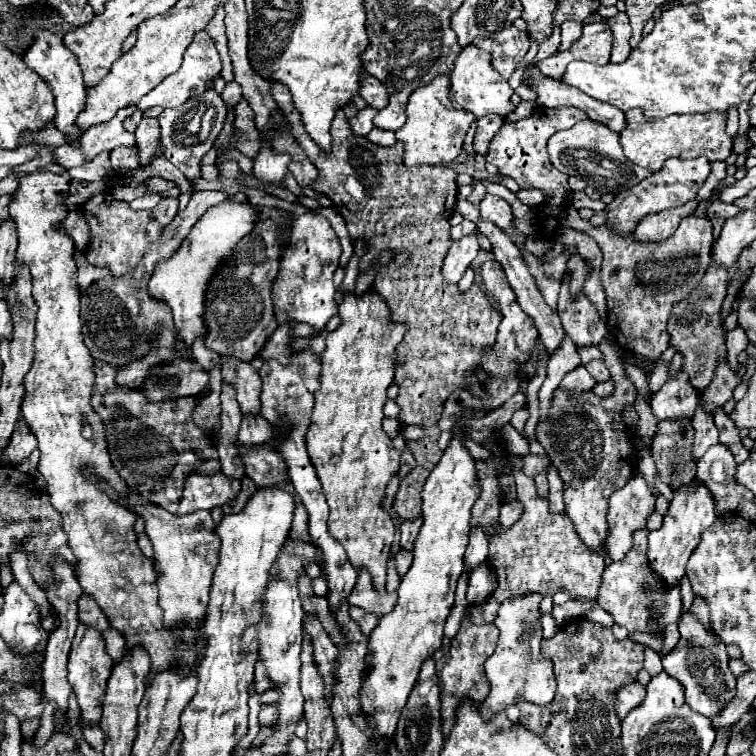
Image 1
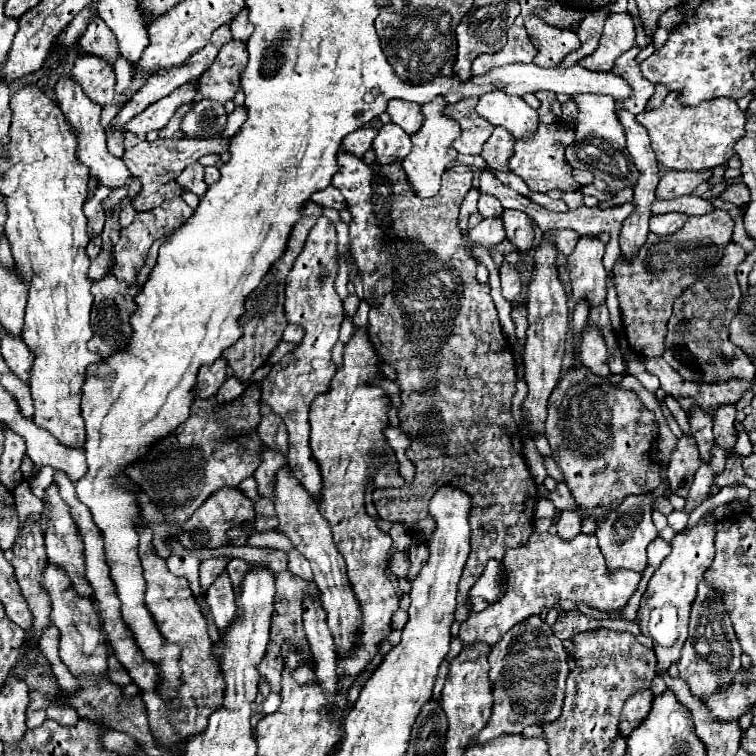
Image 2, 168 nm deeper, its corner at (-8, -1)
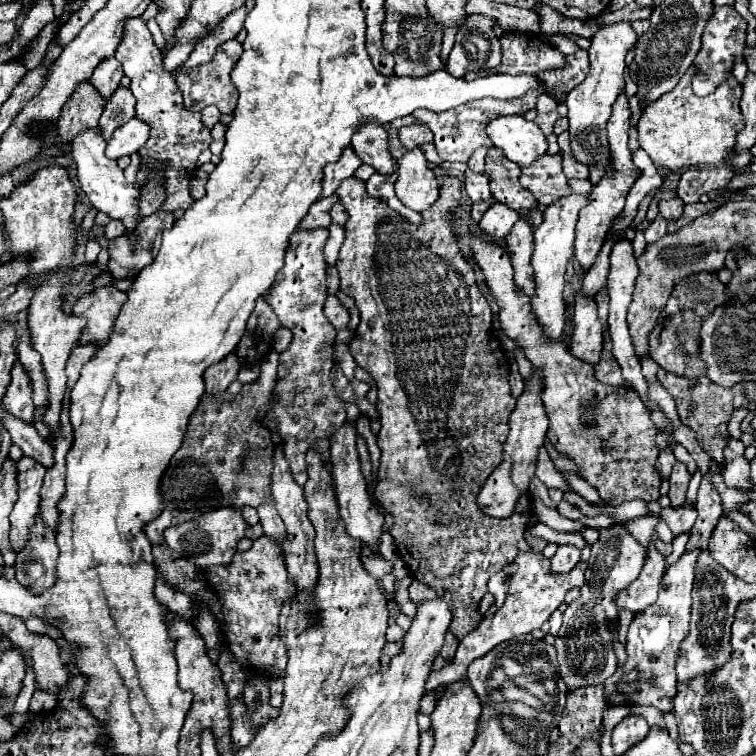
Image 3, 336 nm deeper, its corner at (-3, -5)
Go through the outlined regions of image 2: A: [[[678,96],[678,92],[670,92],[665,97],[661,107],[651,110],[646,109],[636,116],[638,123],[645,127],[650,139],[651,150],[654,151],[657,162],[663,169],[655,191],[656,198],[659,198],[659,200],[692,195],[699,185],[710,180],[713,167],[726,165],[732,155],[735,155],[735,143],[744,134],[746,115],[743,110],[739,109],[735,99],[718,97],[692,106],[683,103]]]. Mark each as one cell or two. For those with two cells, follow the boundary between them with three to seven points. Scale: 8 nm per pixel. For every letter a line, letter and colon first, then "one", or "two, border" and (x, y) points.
A: two, border (663, 170), (687, 170), (710, 170)

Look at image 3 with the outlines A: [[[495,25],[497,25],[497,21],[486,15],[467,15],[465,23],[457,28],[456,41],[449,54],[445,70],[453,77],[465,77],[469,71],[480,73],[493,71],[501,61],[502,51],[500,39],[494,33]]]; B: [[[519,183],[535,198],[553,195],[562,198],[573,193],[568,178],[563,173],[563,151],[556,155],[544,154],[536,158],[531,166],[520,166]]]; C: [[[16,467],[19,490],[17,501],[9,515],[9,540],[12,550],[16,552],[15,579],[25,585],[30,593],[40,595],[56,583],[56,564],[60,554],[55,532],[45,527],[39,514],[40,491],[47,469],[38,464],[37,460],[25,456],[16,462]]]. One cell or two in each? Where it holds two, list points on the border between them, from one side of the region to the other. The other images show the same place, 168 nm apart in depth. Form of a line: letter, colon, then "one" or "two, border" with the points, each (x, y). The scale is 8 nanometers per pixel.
A: one
B: one
C: two, border (38, 514), (34, 517), (33, 524), (29, 528), (25, 544), (16, 554)

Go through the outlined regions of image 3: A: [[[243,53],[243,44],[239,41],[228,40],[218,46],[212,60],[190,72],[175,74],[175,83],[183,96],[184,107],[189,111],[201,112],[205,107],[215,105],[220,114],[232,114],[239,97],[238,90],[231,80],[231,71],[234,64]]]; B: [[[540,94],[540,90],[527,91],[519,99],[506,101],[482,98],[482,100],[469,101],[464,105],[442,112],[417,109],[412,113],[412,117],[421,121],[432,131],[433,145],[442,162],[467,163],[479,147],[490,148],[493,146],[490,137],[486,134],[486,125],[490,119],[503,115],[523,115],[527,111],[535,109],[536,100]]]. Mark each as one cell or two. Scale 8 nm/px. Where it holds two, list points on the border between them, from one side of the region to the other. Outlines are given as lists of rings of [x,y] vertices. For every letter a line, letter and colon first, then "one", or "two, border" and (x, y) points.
A: one
B: one

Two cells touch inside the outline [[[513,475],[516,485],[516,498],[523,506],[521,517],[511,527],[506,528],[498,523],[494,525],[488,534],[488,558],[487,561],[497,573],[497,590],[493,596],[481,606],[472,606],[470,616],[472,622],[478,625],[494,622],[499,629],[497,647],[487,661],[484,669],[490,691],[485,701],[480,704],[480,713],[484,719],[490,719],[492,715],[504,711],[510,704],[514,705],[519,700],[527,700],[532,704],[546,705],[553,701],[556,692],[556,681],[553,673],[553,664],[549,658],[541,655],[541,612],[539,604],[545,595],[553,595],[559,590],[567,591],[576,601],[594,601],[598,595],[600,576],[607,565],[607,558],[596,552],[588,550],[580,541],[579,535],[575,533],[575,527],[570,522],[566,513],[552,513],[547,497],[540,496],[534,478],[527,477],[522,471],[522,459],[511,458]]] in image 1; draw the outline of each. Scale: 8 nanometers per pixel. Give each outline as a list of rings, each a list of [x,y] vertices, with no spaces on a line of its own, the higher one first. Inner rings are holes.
[[[519,457],[511,458],[513,475],[516,485],[516,498],[523,506],[521,517],[511,527],[506,528],[498,523],[494,525],[490,534],[488,534],[488,558],[487,561],[497,573],[497,590],[493,596],[487,600],[486,604],[481,606],[472,606],[470,616],[472,622],[478,625],[494,622],[497,609],[503,599],[520,596],[529,592],[541,593],[542,596],[553,595],[559,590],[567,591],[576,601],[594,601],[598,595],[600,585],[600,576],[607,565],[607,558],[600,556],[596,552],[588,550],[580,541],[579,535],[575,533],[575,527],[570,522],[566,513],[552,513],[549,507],[547,497],[540,496],[534,478],[527,477],[522,471],[522,459]]]
[[[529,592],[520,596],[503,599],[497,609],[494,625],[499,629],[497,647],[487,661],[484,669],[490,691],[485,701],[480,704],[480,713],[484,719],[504,711],[510,704],[527,700],[532,704],[546,705],[553,701],[556,692],[556,681],[553,664],[549,658],[541,655],[541,612],[539,604],[544,596],[541,593]]]

